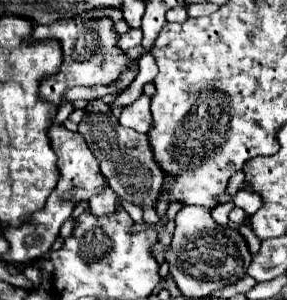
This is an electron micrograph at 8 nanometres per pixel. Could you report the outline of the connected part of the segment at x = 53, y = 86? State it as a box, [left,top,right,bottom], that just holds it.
[33,17,139,103]

